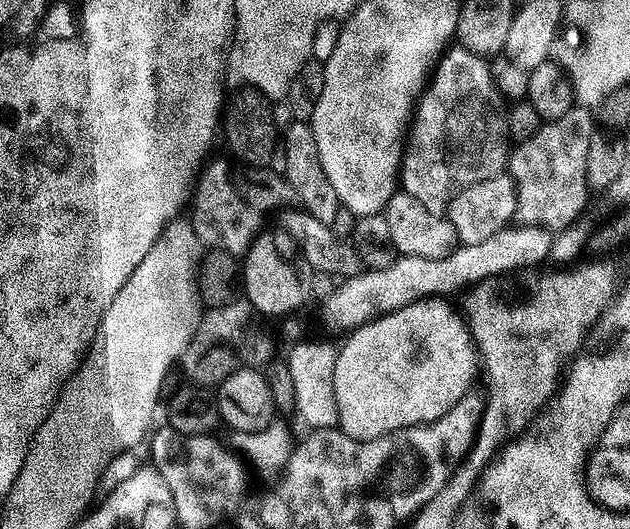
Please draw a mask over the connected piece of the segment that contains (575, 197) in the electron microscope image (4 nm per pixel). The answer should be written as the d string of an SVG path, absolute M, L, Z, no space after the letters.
M576 107L565 111L561 119L546 122L537 135L514 146L509 172L519 187L515 215L522 224L540 225L553 231L562 231L576 224L575 220L587 205L589 186L586 164L589 160L589 141L595 132L597 121L592 110Z

